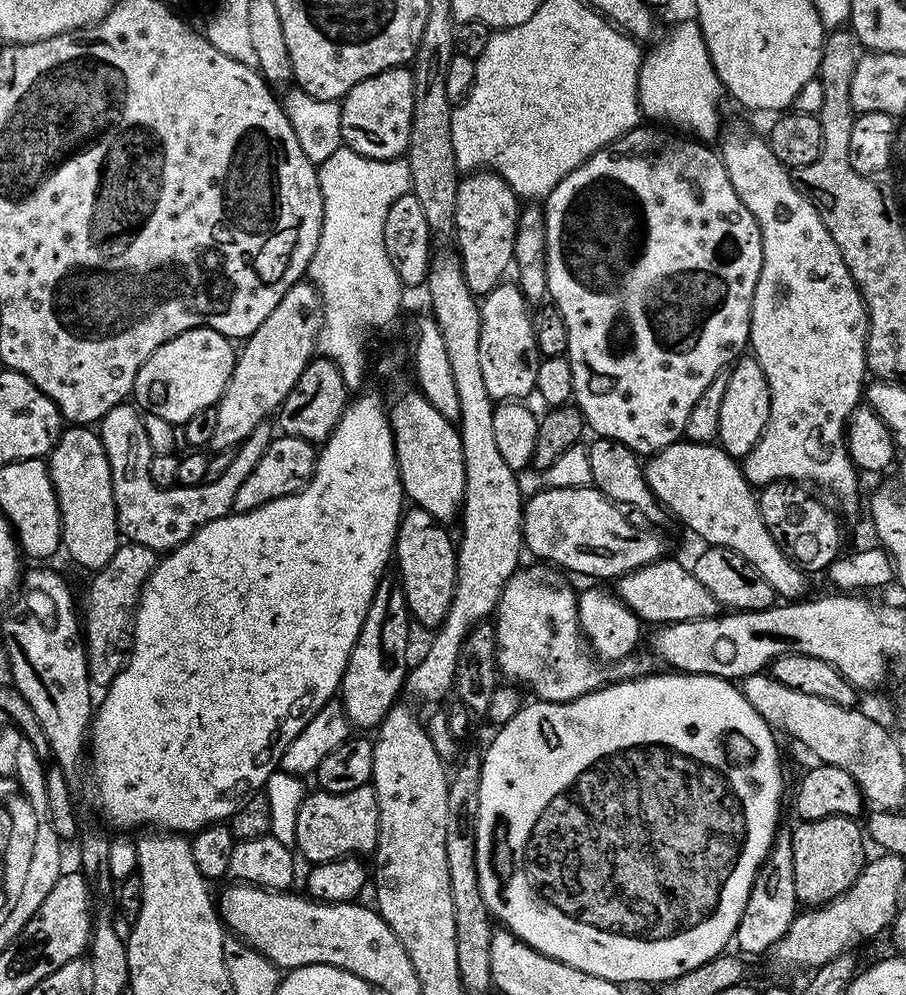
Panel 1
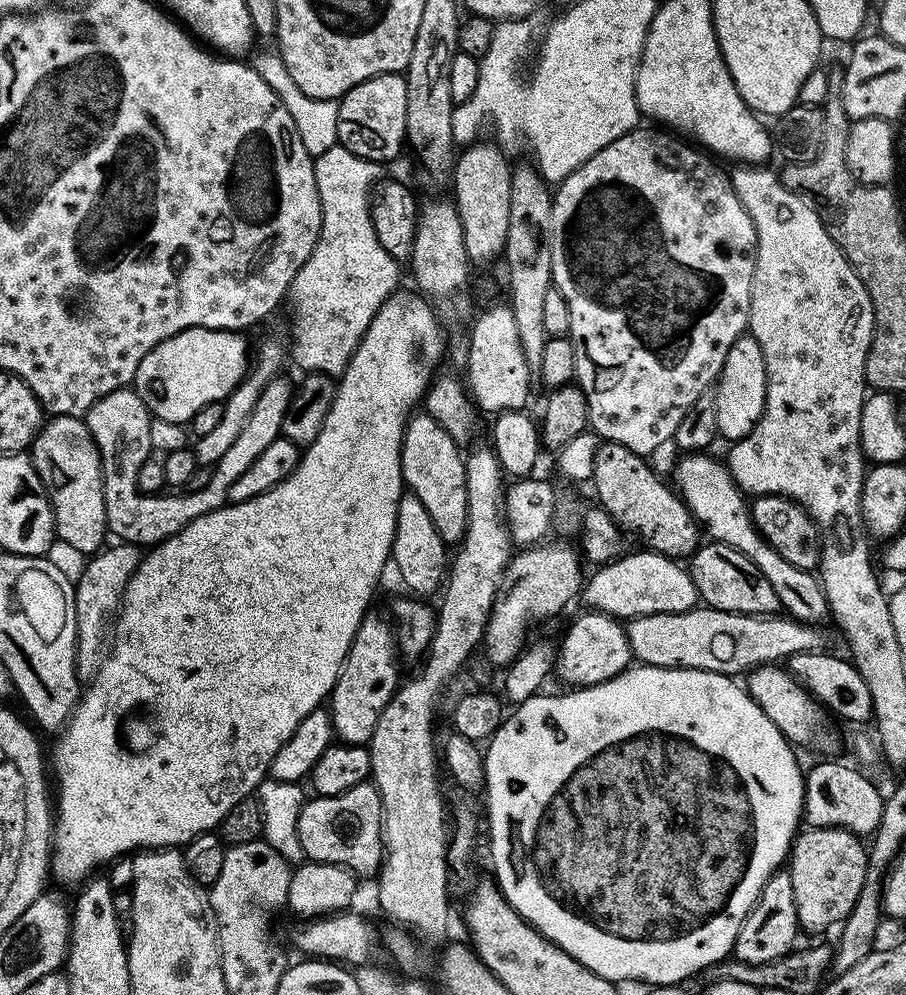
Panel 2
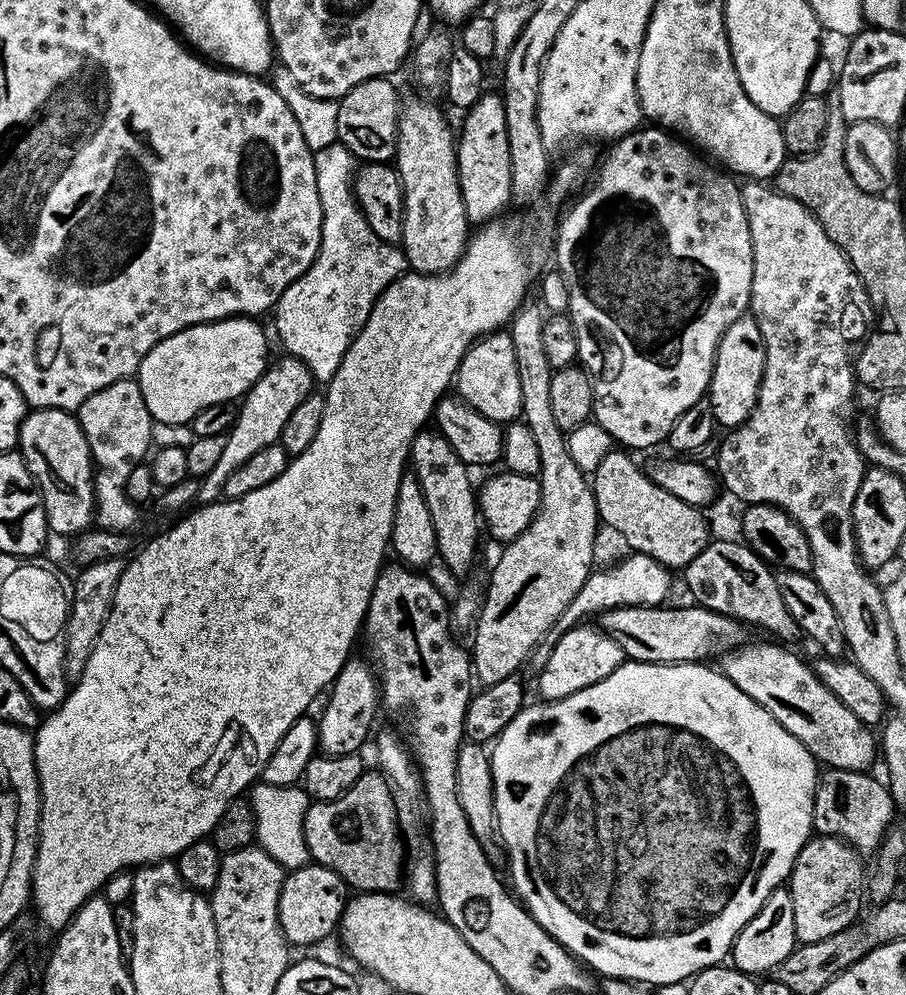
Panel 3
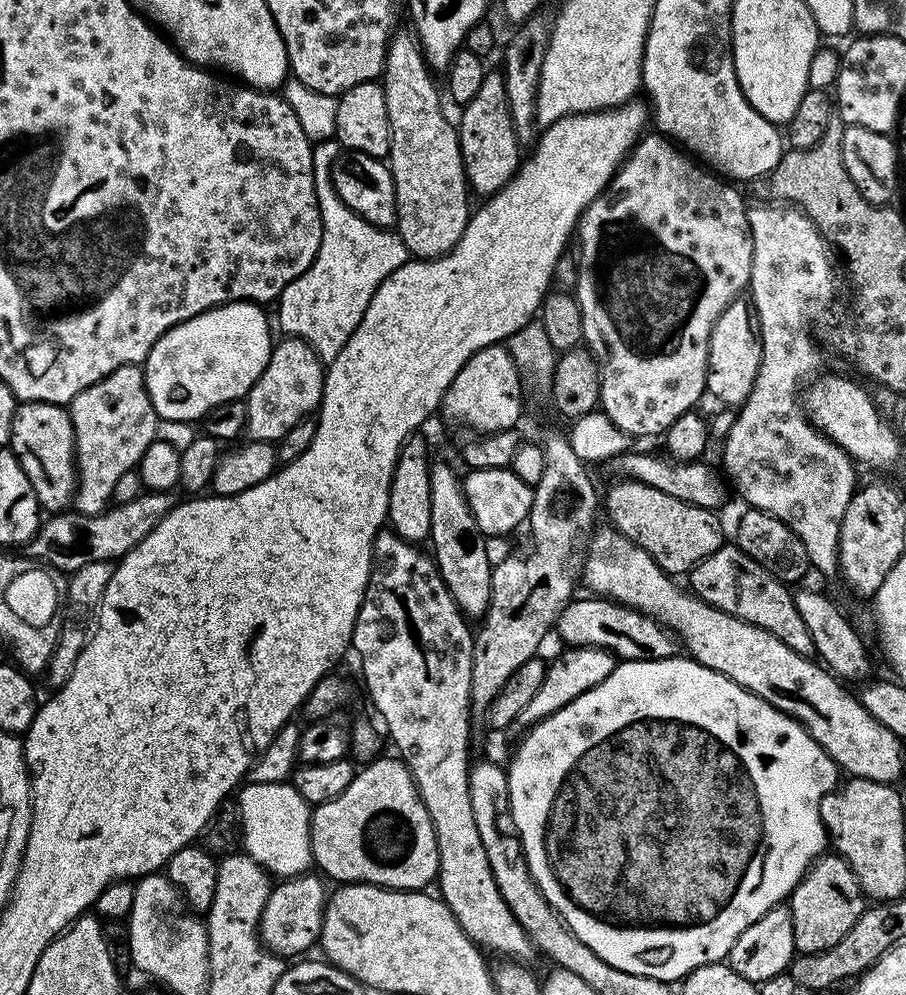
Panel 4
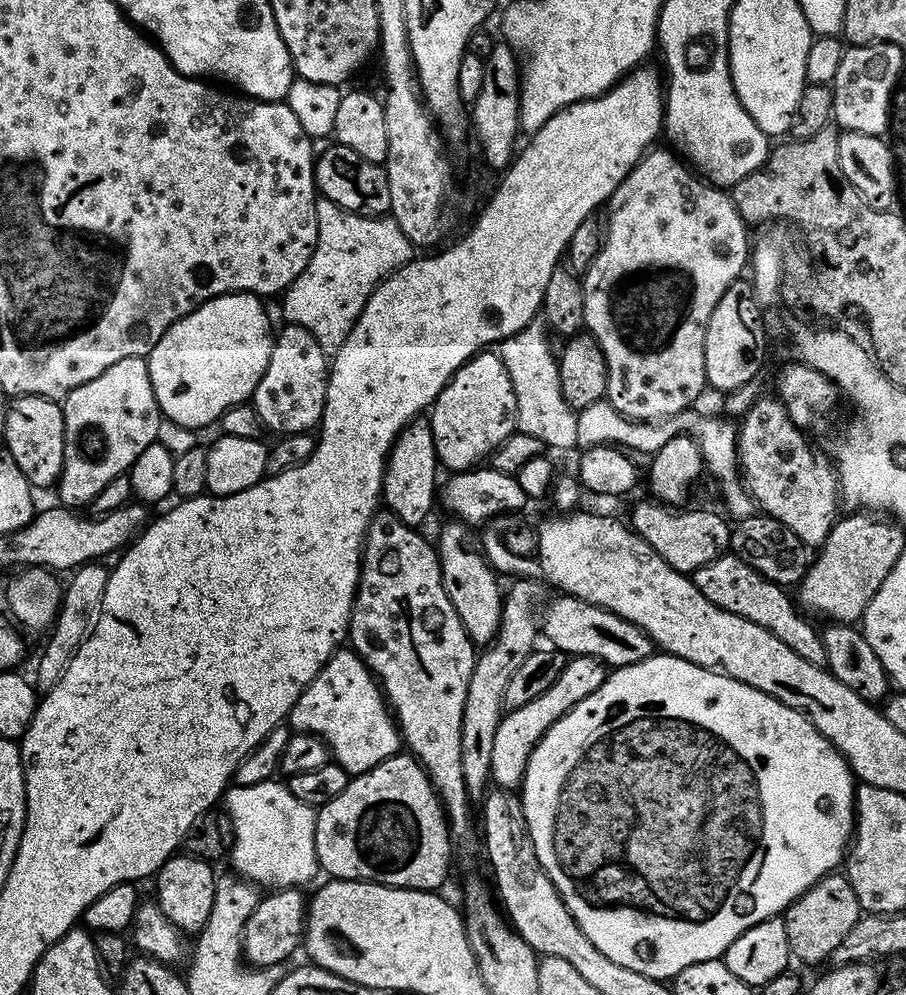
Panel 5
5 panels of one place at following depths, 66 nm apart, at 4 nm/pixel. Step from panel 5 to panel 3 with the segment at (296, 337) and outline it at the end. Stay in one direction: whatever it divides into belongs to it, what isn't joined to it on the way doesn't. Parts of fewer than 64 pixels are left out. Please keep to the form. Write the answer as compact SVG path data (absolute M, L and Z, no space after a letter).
M284 354L281 357L281 360L273 359L269 363L258 378L258 382L254 382L251 390L242 397L242 403L236 414L236 422L224 436L222 458L218 458L218 466L210 470L206 478L206 486L200 491L198 497L200 504L210 504L221 499L226 478L230 478L230 474L238 470L238 466L242 466L246 458L250 458L266 446L277 443L282 434L282 426L286 426L291 412L300 403L306 402L308 396L313 395L314 381L310 370L294 356Z

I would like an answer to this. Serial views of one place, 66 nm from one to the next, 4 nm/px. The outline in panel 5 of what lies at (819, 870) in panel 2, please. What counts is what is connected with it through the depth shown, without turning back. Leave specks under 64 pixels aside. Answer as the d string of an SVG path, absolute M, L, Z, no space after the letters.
M829 874L823 876L814 886L810 886L799 898L782 913L782 919L786 926L786 942L788 951L793 961L801 960L804 964L820 964L831 961L832 955L846 938L850 930L862 917L858 894L854 894L854 886L850 886L847 875Z

